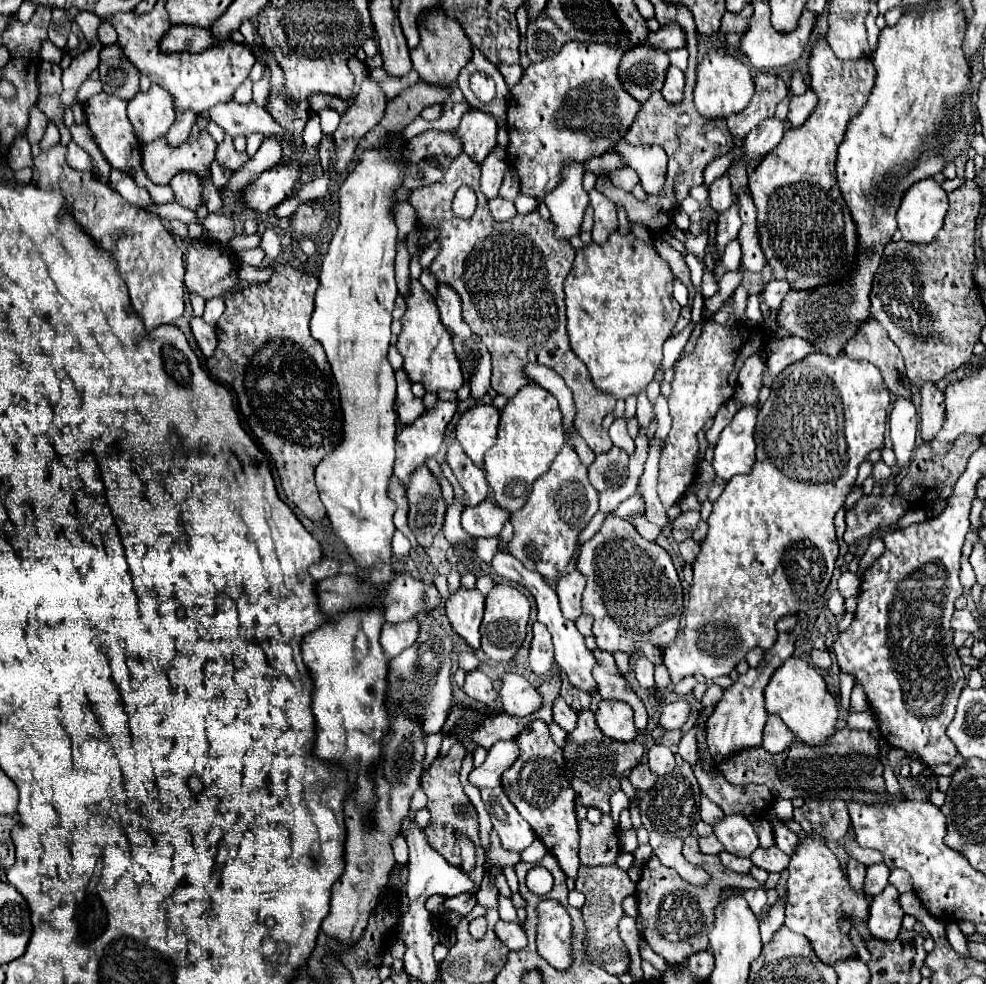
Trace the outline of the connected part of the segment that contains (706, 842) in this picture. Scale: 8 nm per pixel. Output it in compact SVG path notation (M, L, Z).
M713 834L705 836L705 838L699 838L699 848L701 848L703 854L719 854L719 852L723 852L721 842L717 842L717 838Z

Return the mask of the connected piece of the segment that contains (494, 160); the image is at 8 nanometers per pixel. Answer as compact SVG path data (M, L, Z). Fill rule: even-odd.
M495 146L495 150L481 164L481 192L487 198L497 196L505 170L507 170L507 154L499 146Z

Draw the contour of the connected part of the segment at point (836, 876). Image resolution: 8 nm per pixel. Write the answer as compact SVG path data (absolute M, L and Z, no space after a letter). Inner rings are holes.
M807 836L799 842L795 854L791 854L787 872L789 900L785 908L785 926L797 934L807 936L817 958L823 964L835 964L837 960L855 956L855 948L851 946L849 936L839 932L839 920L843 914L853 914L857 920L863 922L869 912L869 900L867 896L853 894L835 854L821 840Z

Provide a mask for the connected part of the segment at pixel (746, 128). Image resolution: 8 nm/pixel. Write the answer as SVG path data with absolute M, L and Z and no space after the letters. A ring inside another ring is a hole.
M761 72L755 78L755 94L749 102L749 106L741 114L733 114L727 118L727 126L731 134L741 140L745 138L753 128L757 128L765 118L771 118L775 114L777 104L789 94L787 84L773 74Z

